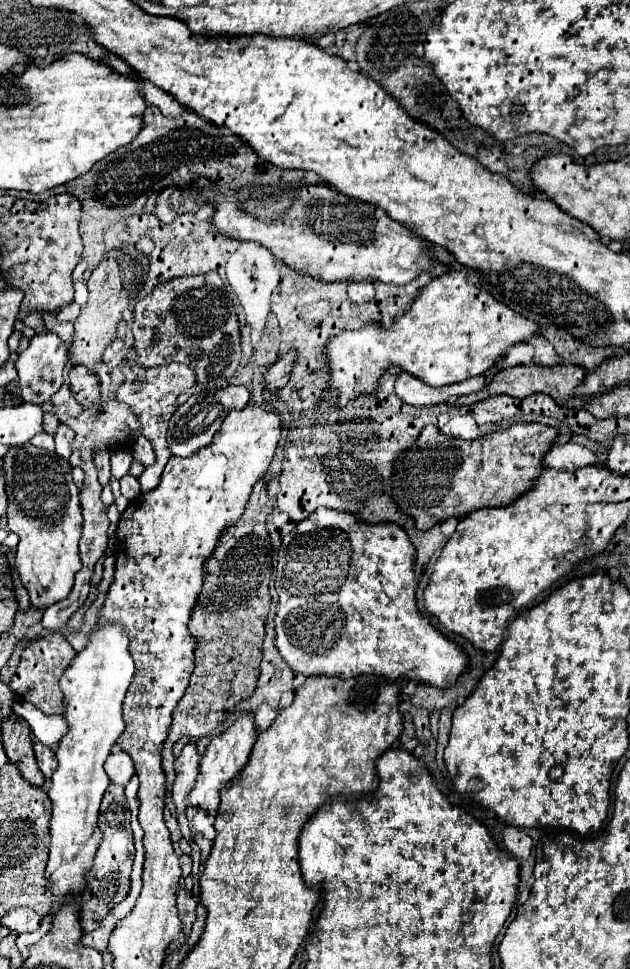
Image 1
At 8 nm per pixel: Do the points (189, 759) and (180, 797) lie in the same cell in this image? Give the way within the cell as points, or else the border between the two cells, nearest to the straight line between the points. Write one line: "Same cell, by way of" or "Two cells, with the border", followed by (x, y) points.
Same cell, by way of (188, 778)

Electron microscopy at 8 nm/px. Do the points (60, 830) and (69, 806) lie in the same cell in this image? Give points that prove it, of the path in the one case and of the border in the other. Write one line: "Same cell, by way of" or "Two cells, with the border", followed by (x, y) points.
Same cell, by way of (72, 818)

